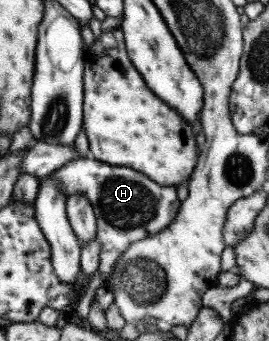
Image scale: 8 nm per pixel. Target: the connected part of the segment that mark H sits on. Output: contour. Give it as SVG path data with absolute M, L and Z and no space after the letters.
M90 156L71 160L70 163L64 164L49 176L55 176L55 181L59 181L61 189L65 191L65 196L71 197L81 193L81 195L85 195L89 199L93 210L96 211L96 239L101 247L98 271L103 280L110 279L114 266L129 246L144 238L151 238L151 236L159 234L161 230L167 228L175 220L181 206L181 201L177 197L176 186L159 186L157 182L153 182L151 178L148 178L138 170L113 166L107 162L95 160Z

